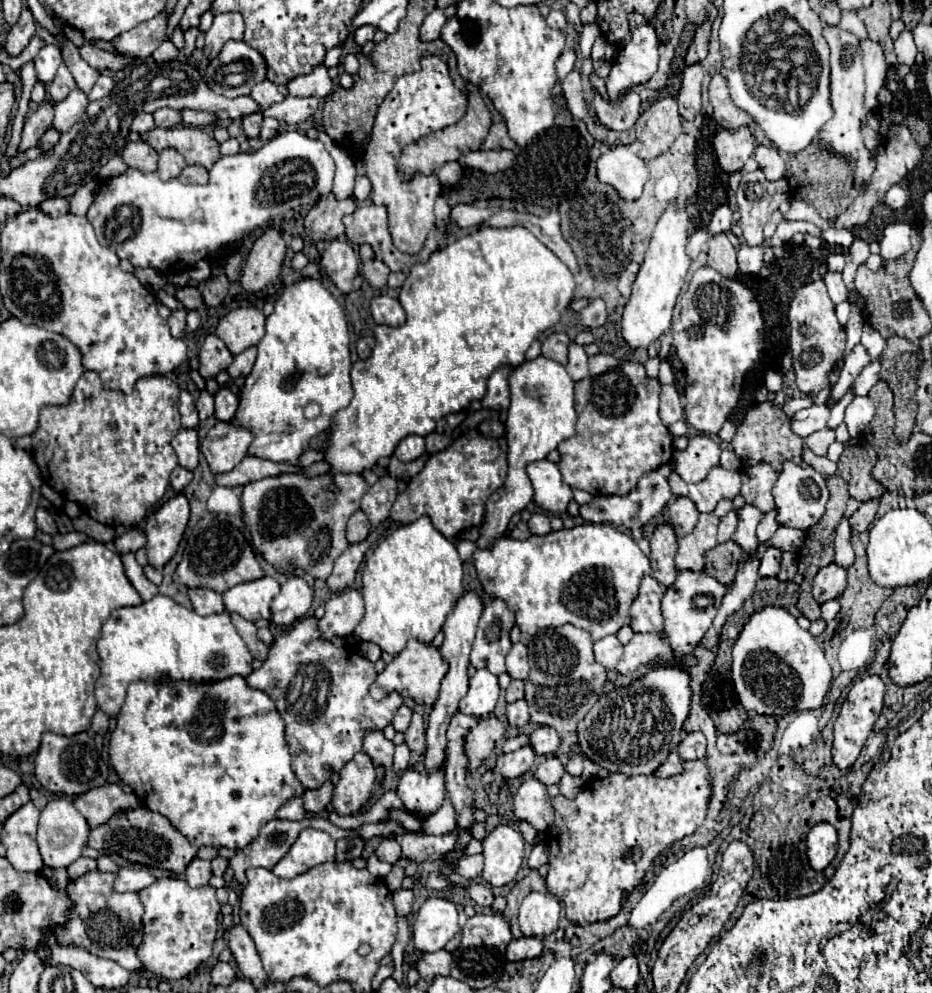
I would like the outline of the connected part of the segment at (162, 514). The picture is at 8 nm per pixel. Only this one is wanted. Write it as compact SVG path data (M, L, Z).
M183 494L171 498L157 512L147 518L145 536L147 536L147 560L155 570L163 570L163 566L173 558L185 526L189 522L189 502Z

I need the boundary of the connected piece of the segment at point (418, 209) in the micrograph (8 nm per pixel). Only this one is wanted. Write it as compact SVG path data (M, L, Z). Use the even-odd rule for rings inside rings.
M437 56L421 58L421 70L405 74L395 80L393 90L385 96L383 104L377 110L371 142L363 154L363 168L367 178L373 184L371 202L383 204L389 212L389 232L395 248L407 254L417 254L423 248L423 242L429 230L435 226L433 206L441 194L441 184L437 176L415 174L411 182L405 182L397 170L395 154L401 148L417 138L427 136L433 130L447 128L463 118L467 108L467 96L453 86L447 64Z

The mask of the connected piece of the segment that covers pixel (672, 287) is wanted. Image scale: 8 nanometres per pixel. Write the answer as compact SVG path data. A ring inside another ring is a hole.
M671 202L655 226L655 232L651 236L649 248L645 254L645 262L641 264L639 274L633 282L633 294L623 310L621 334L631 348L647 348L663 332L669 332L675 298L681 286L685 284L687 270L691 266L687 244L693 232L695 232L695 222L689 216L689 208L687 206L679 208L675 202Z

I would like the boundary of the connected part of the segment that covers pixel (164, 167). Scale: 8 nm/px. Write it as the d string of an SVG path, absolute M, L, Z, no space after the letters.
M165 148L159 154L159 170L157 172L163 180L171 180L171 178L177 178L181 174L185 164L187 164L185 158L175 148Z

